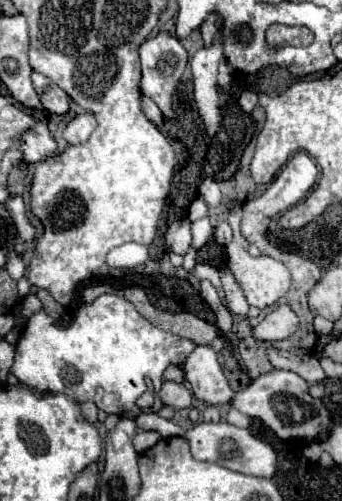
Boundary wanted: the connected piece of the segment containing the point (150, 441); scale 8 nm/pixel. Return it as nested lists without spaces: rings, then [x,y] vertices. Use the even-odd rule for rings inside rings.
[[[137,432],[135,434],[135,438],[133,438],[133,446],[135,446],[135,450],[141,454],[141,452],[145,452],[145,450],[149,450],[151,446],[155,446],[157,442],[161,440],[161,436],[157,434],[157,432]]]

